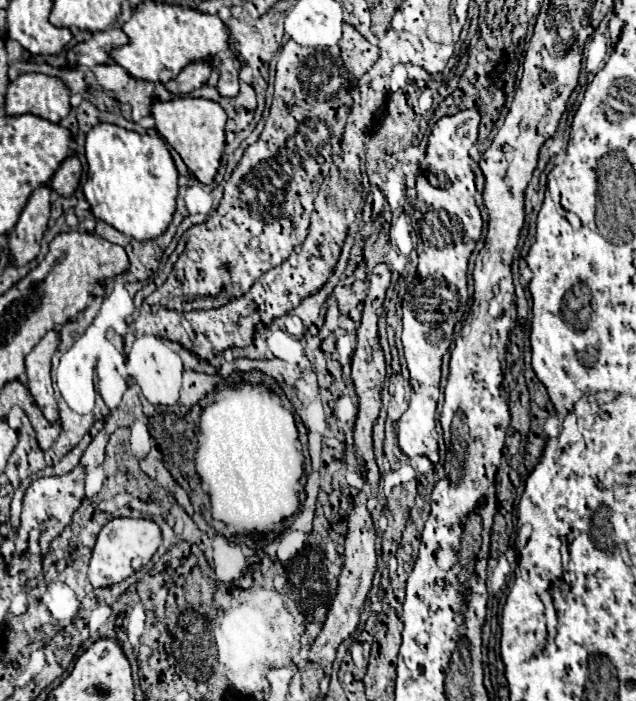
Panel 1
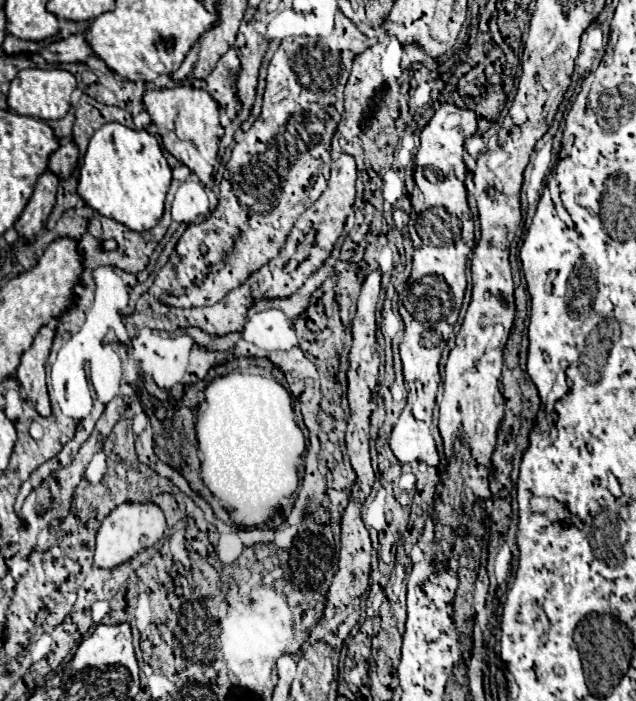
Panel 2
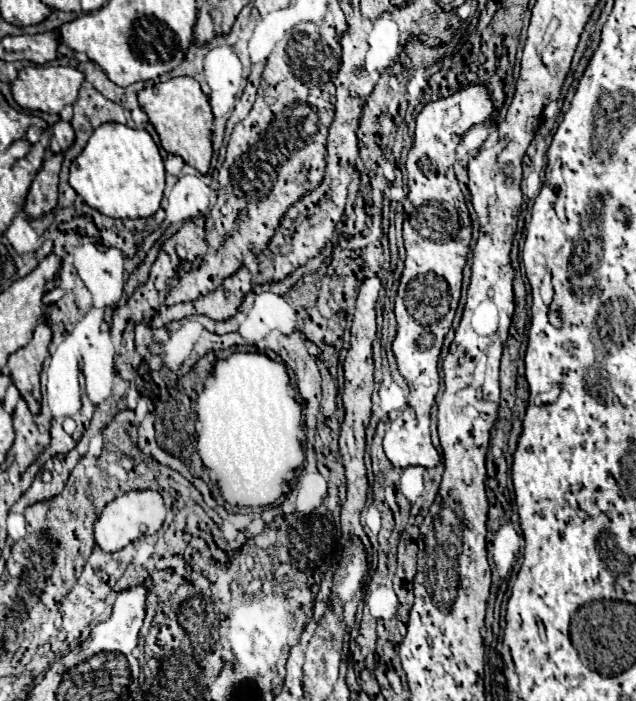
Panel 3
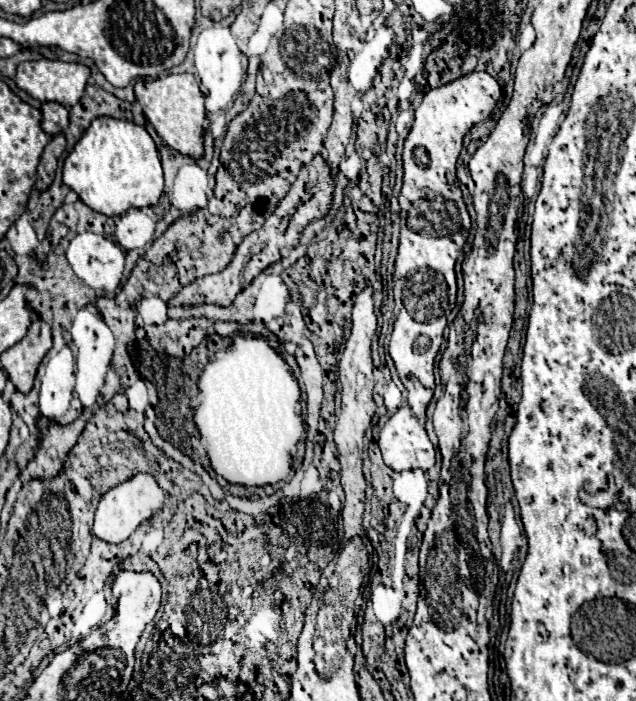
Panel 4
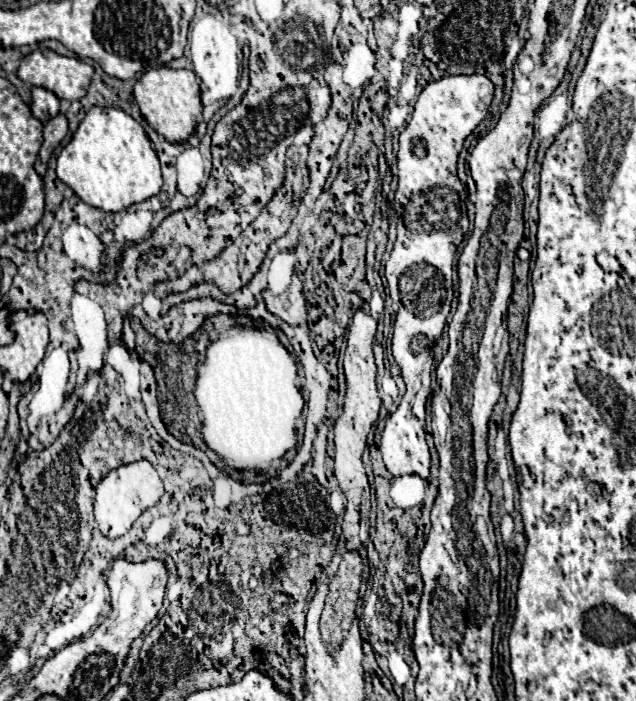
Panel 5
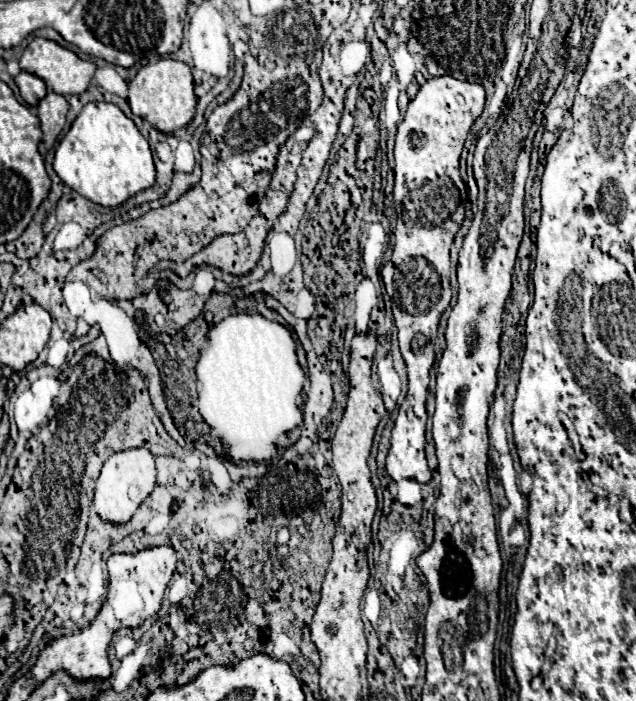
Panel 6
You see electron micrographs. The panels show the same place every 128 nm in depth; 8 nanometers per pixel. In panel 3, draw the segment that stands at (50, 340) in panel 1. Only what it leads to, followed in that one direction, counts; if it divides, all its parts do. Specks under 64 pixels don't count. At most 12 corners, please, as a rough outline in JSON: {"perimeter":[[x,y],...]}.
{"perimeter":[[42,322],[8,358],[10,378],[34,414],[52,330]]}

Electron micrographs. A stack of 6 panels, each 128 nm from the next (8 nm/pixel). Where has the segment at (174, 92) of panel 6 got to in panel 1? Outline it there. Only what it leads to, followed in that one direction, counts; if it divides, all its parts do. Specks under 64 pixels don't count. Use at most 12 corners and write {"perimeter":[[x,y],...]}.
{"perimeter":[[190,96],[152,100],[158,134],[202,184],[226,144],[226,112]]}

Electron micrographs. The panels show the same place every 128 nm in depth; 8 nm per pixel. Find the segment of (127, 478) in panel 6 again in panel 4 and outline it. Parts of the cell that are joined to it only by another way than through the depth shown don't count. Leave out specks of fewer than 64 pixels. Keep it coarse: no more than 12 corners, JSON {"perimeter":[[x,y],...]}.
{"perimeter":[[150,472],[100,498],[92,532],[120,544],[164,504]]}

